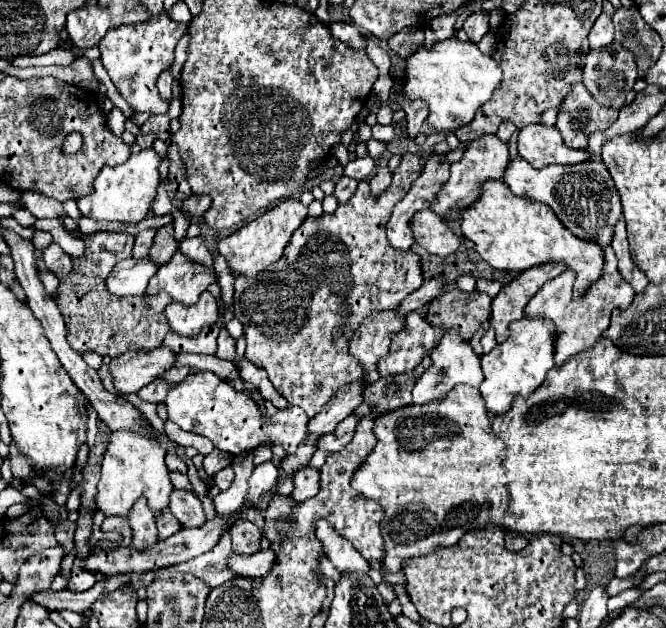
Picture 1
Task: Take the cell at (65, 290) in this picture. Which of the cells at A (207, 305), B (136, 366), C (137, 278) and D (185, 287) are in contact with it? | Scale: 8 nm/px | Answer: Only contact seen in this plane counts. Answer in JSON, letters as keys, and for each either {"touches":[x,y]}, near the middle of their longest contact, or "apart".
{"A":{"touches":[164,315]},"B":{"touches":[136,350]},"C":{"touches":[107,277]},"D":{"touches":[160,292]}}

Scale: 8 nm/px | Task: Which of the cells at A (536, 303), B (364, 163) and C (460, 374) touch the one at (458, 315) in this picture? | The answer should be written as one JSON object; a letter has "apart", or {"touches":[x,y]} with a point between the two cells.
{"A":"apart","B":"apart","C":{"touches":[456,333]}}

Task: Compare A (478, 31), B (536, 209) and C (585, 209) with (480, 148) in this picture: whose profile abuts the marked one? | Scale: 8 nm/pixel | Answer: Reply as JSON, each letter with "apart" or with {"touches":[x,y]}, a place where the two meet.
{"A":"apart","B":{"touches":[479,195]},"C":{"touches":[505,170]}}

